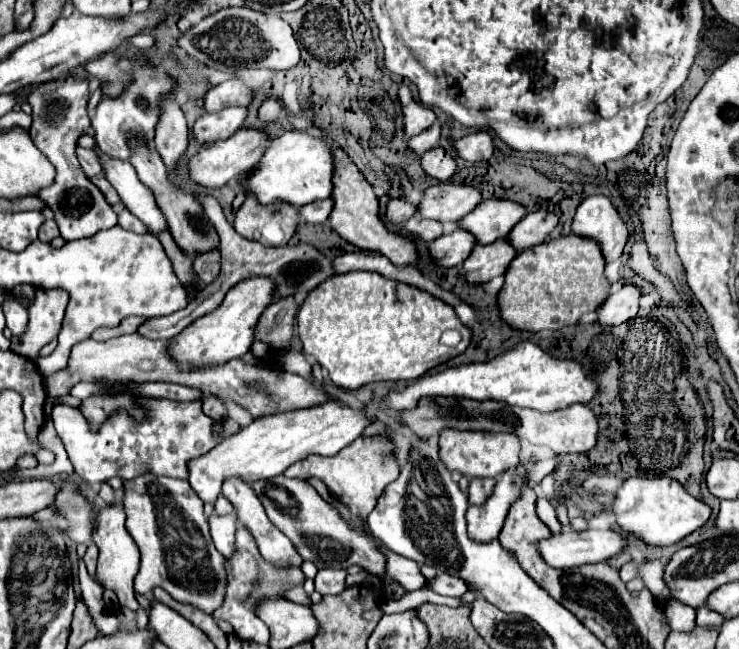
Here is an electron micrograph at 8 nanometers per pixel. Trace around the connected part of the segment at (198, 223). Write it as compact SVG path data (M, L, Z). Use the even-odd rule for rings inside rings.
M135 150L135 154L131 156L131 164L137 170L139 180L155 194L163 214L167 214L167 224L171 226L171 236L179 244L181 250L187 250L187 254L195 254L195 250L211 250L211 248L219 246L215 228L211 226L211 222L207 222L203 208L195 202L195 198L191 194L185 194L169 180L167 168L163 166L163 160L159 158L159 154L155 150Z

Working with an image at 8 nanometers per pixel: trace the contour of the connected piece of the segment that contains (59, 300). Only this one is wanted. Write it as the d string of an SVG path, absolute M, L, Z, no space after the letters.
M39 288L29 308L29 324L25 328L27 334L23 334L21 338L11 338L11 352L21 354L29 360L37 360L39 350L53 338L57 338L67 300L69 296L63 288Z

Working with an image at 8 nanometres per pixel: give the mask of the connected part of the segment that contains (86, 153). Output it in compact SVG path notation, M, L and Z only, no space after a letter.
M79 148L77 150L79 154L79 164L83 168L83 172L87 174L87 178L93 178L93 176L103 176L103 166L99 162L99 156L95 154L95 150L85 150L85 148Z

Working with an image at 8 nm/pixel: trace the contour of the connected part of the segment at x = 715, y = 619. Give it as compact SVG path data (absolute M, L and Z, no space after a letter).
M702 606L696 612L696 624L699 626L717 626L721 627L723 623L723 616L708 607Z

